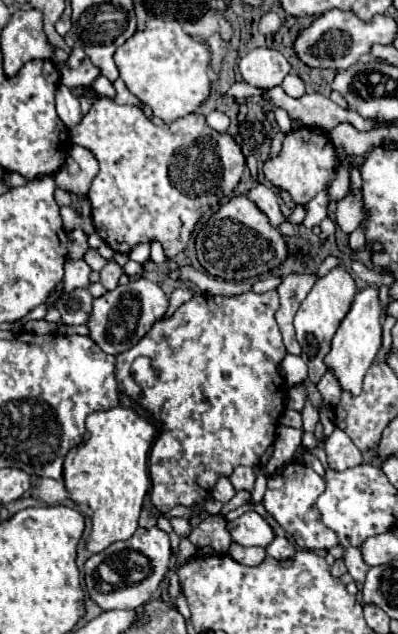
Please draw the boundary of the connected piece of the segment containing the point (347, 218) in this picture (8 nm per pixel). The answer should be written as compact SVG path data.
M357 167L351 169L351 193L337 203L336 222L345 233L353 233L363 219L363 195L361 195L361 173Z

